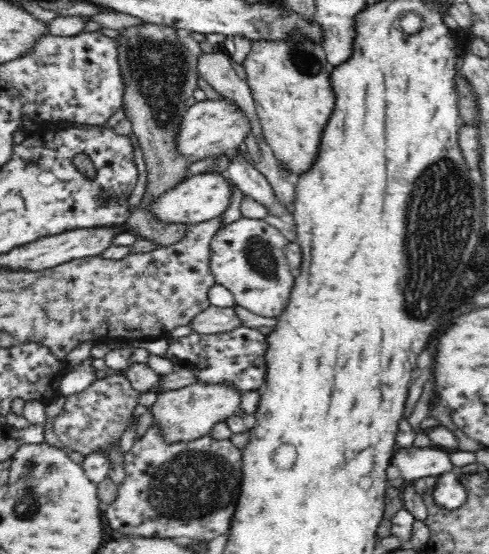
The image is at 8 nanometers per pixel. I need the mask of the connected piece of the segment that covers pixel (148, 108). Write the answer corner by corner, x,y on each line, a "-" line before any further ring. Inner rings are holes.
153,23
127,26
119,30
119,34
112,40
117,45
117,62
125,85
121,109
132,124
132,132
138,138
148,172
148,185
142,203
123,225
131,235
140,235
143,240
155,242
154,250
159,250
180,242
190,227
158,222
146,207
165,190
177,186
185,179
185,170
189,164
177,151
175,138
181,118
188,109
185,101
200,88
198,60
205,53
201,50
200,42
191,37
191,33

